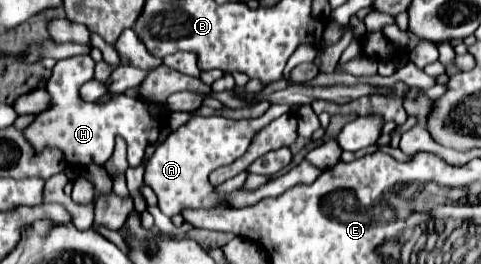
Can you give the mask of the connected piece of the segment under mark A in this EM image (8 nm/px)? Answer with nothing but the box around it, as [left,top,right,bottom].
[145,104,321,218]

